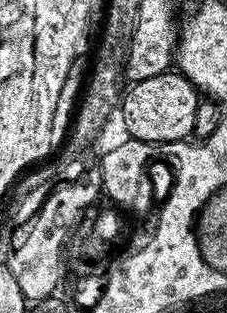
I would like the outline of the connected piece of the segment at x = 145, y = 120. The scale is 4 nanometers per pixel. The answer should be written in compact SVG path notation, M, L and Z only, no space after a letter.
M150 72L139 77L130 91L121 95L120 115L126 121L126 130L131 139L151 144L169 144L189 139L194 133L196 108L200 101L199 91L191 82L177 72Z

